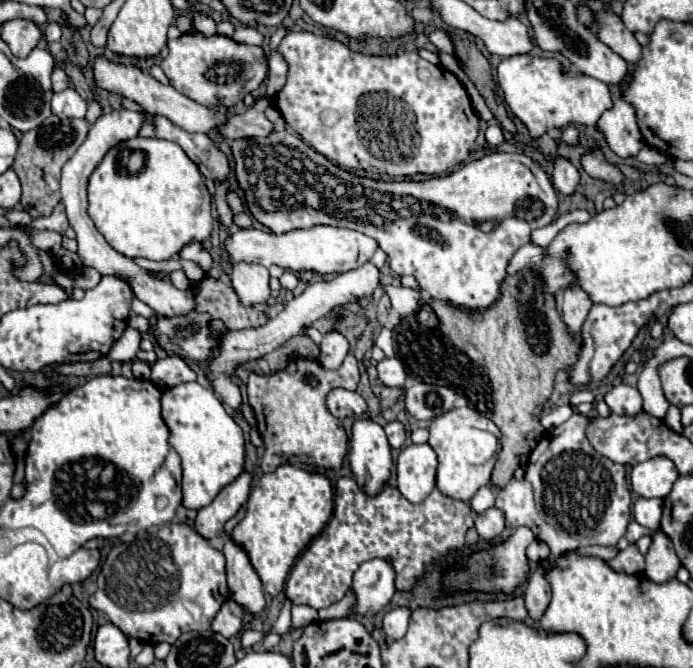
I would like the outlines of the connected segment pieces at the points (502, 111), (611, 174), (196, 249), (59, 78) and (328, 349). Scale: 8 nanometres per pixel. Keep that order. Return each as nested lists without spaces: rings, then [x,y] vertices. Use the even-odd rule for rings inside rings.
[[[467,39],[455,41],[455,57],[457,57],[461,69],[467,73],[467,77],[475,83],[477,91],[483,95],[487,107],[491,109],[495,119],[501,123],[501,127],[515,135],[517,129],[513,125],[513,121],[507,117],[507,109],[503,105],[499,105],[495,99],[495,93],[493,93],[495,83],[493,83],[489,61],[481,55],[481,51],[475,47],[475,43],[471,43]]]
[[[589,151],[587,155],[583,155],[581,163],[583,163],[585,171],[587,171],[591,177],[597,177],[597,179],[603,179],[603,181],[609,181],[609,183],[619,183],[619,181],[623,181],[621,171],[619,171],[617,167],[609,165],[601,151]]]
[[[189,243],[189,245],[185,245],[183,251],[181,251],[181,257],[189,259],[189,261],[195,261],[205,271],[206,276],[211,269],[211,263],[213,263],[211,253],[209,253],[209,249],[203,243]]]
[[[55,69],[53,71],[53,91],[57,93],[57,91],[63,91],[67,87],[69,87],[69,77],[65,75],[63,69]]]
[[[331,329],[323,335],[321,343],[321,353],[319,353],[319,363],[327,369],[337,369],[345,355],[349,353],[349,341],[339,329]]]

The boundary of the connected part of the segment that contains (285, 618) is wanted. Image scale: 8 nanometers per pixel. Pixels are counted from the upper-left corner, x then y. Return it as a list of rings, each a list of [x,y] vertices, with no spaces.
[[[285,601],[285,605],[283,605],[283,609],[281,609],[281,615],[279,615],[279,621],[273,625],[271,631],[281,633],[281,635],[285,635],[285,633],[289,631],[289,609],[291,609],[291,603]]]

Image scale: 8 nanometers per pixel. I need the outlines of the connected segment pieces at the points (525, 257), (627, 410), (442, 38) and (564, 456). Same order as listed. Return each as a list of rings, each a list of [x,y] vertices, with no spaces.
[[[525,245],[525,247],[521,247],[521,249],[515,253],[515,257],[511,259],[507,273],[513,275],[513,273],[523,271],[523,269],[529,267],[529,265],[541,263],[541,259],[545,257],[545,251],[547,251],[547,249],[545,249],[545,247],[539,247],[539,245]]]
[[[617,385],[613,387],[607,395],[605,395],[605,403],[609,405],[609,409],[617,415],[639,415],[643,411],[643,401],[641,395],[635,387],[629,385]]]
[[[435,31],[429,35],[429,41],[443,53],[453,53],[453,43],[445,31]]]
[[[573,413],[565,423],[547,431],[537,447],[529,455],[529,463],[525,469],[525,481],[511,479],[499,493],[495,507],[505,511],[505,519],[509,527],[525,525],[533,529],[535,537],[545,541],[551,553],[557,557],[565,551],[585,547],[585,545],[617,545],[617,541],[625,535],[627,523],[631,521],[631,493],[627,485],[625,465],[613,463],[593,449],[585,435],[585,427],[593,421],[593,417]]]

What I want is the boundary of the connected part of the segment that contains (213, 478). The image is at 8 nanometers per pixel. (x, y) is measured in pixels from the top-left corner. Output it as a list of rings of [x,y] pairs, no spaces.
[[[195,381],[165,389],[161,397],[161,415],[169,427],[169,445],[181,455],[183,461],[183,505],[187,509],[207,507],[215,495],[243,471],[243,431],[223,409],[215,393]]]

